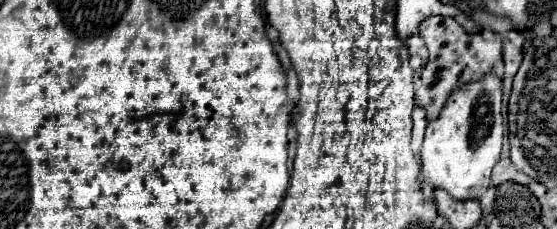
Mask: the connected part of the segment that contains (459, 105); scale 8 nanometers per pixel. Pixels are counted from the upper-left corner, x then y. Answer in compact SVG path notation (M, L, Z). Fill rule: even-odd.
M494 71L488 73L488 77L476 81L474 85L456 89L450 101L446 103L446 109L442 109L440 117L436 121L430 121L426 127L422 145L422 171L420 171L422 183L432 185L432 189L444 189L458 201L468 201L468 199L480 201L490 187L492 167L500 159L502 137L504 137L504 123L500 113L502 113L502 83Z

